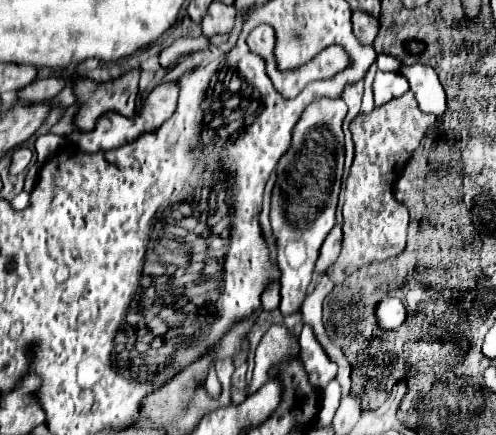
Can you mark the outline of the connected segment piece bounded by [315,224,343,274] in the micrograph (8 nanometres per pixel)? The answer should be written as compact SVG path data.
M335 224L333 230L329 232L329 236L325 238L321 250L319 250L319 258L317 258L317 264L315 264L315 270L317 274L325 272L339 256L341 252L341 238L343 238L343 232L341 232L341 224Z

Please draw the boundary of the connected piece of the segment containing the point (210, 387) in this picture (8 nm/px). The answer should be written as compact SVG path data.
M212 367L210 369L204 384L205 384L207 392L212 397L217 397L220 394L221 385L220 385L220 383L218 381L218 378L217 378L214 367Z

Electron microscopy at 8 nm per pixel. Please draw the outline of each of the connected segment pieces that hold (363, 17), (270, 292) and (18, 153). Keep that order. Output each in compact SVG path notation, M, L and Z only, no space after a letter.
M353 12L353 32L361 44L373 44L379 32L379 20L369 16L367 12Z
M273 282L273 284L269 284L267 286L267 290L261 294L261 306L263 306L263 310L275 310L275 308L279 308L279 284L277 282Z
M18 147L18 149L13 150L10 171L13 170L14 165L18 165L18 171L25 170L28 167L32 156L31 150L25 147Z

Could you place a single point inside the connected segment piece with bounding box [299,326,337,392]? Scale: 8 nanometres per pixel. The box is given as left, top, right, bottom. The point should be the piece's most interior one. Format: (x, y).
(320, 369)

